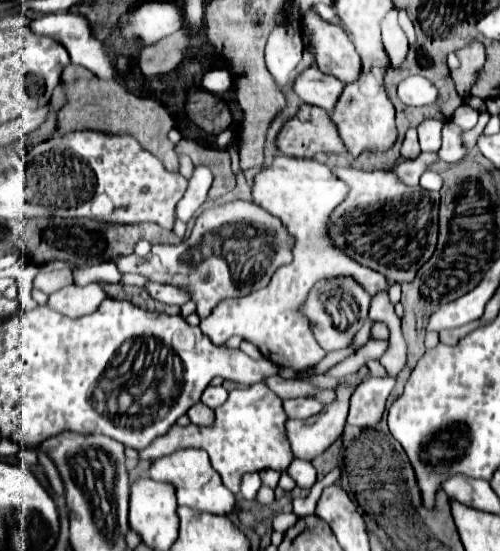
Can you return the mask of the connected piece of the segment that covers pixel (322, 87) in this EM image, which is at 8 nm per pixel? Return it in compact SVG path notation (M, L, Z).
M307 68L297 76L293 90L305 104L319 106L331 114L339 94L343 92L343 84L335 76L323 74L319 68Z

